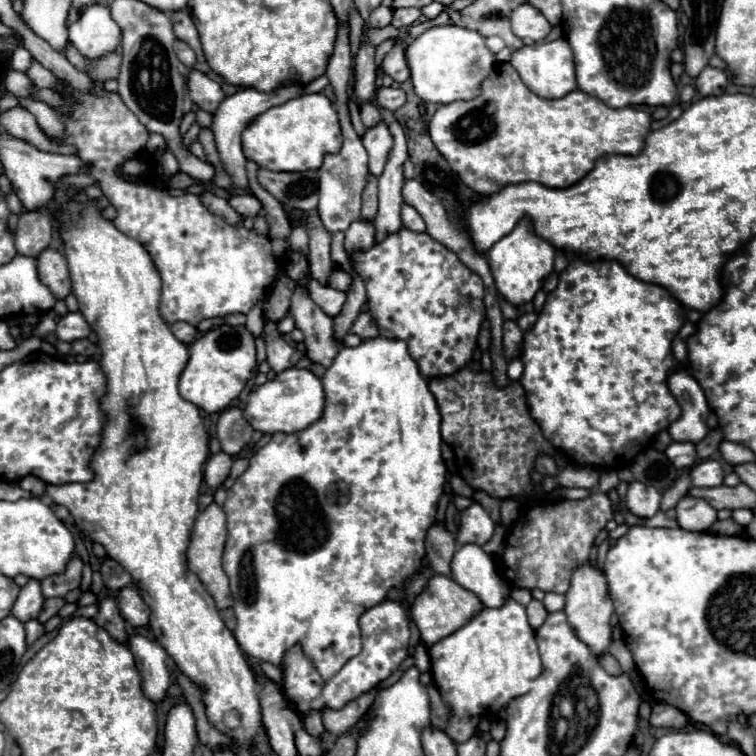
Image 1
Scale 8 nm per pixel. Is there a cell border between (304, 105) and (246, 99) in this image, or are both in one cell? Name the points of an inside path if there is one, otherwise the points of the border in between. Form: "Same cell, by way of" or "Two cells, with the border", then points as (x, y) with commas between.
Two cells, with the border (244, 154), (241, 144), (243, 130), (259, 114), (263, 114), (269, 108), (285, 104), (285, 102), (293, 98), (299, 98), (299, 96), (304, 94)

